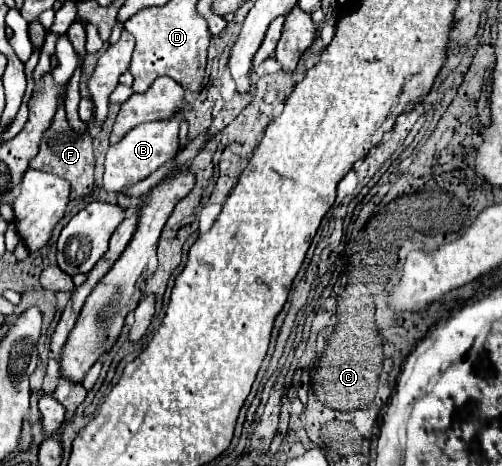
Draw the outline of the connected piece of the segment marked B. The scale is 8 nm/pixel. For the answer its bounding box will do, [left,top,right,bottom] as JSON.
[104,113,184,193]

